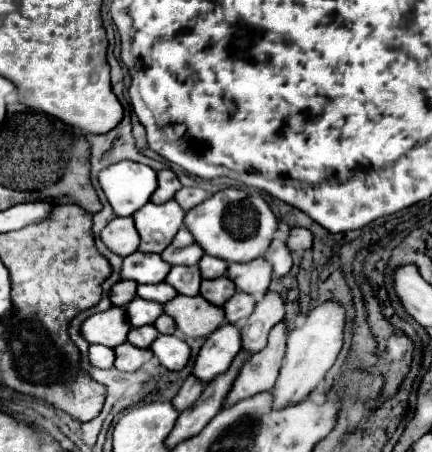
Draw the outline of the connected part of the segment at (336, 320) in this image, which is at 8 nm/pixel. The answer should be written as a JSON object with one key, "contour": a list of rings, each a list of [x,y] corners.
{"contour":[[[326,300],[318,308],[308,312],[308,316],[300,328],[294,328],[288,334],[284,364],[282,364],[278,382],[274,386],[274,408],[284,408],[288,404],[296,404],[320,386],[320,382],[324,380],[324,374],[334,366],[334,362],[342,350],[344,324],[346,324],[344,306],[336,300]]]}

